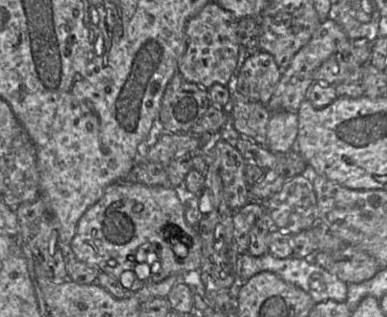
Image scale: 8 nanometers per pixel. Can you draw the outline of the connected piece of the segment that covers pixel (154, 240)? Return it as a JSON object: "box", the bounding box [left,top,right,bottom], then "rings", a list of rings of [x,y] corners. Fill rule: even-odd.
{"box":[69,181,201,294],"rings":[[[117,181],[108,185],[102,197],[81,216],[69,252],[77,260],[112,275],[132,294],[146,284],[159,283],[171,275],[199,271],[201,248],[197,228],[187,223],[183,203],[174,187]],[[177,240],[185,242],[187,255],[184,257],[177,256],[172,249]],[[152,250],[158,254],[153,256],[157,264],[149,278],[140,278],[136,265],[147,260]]]}

